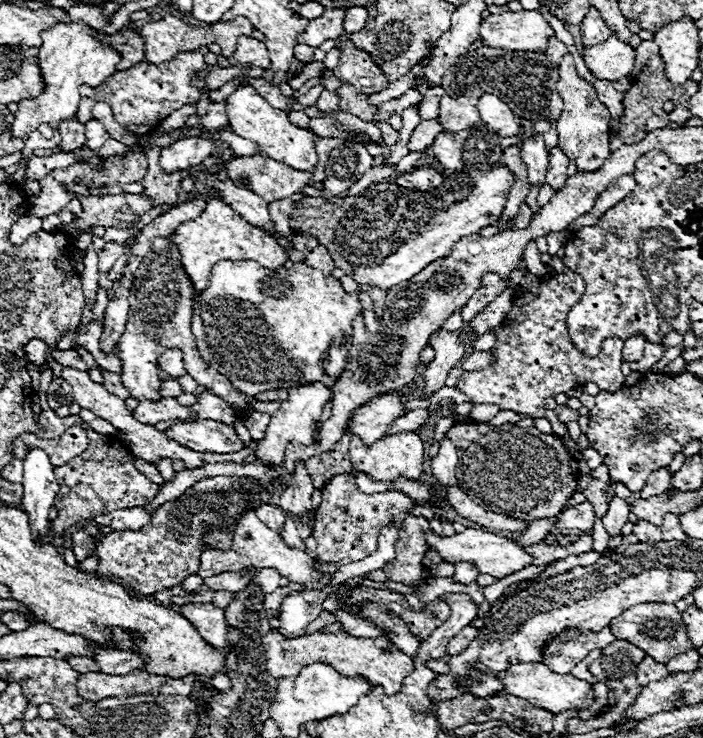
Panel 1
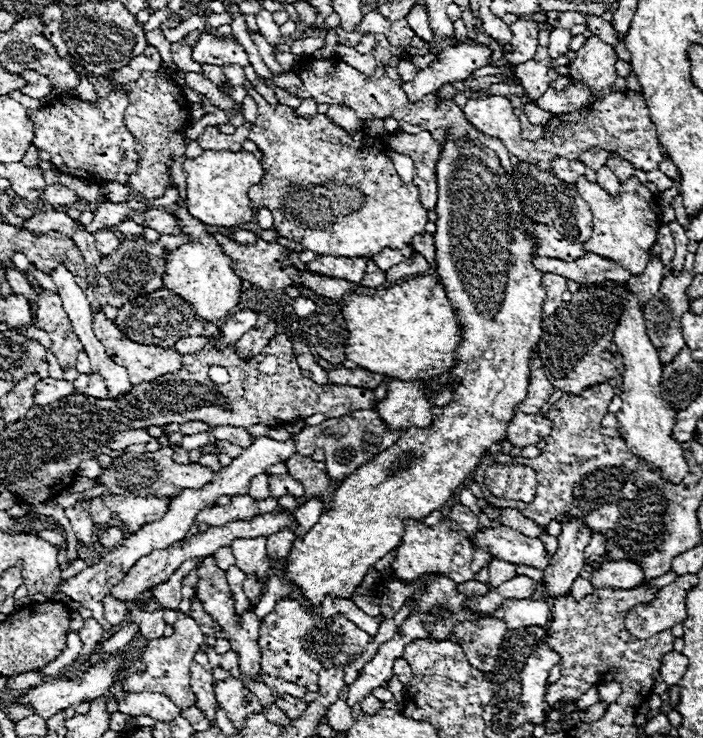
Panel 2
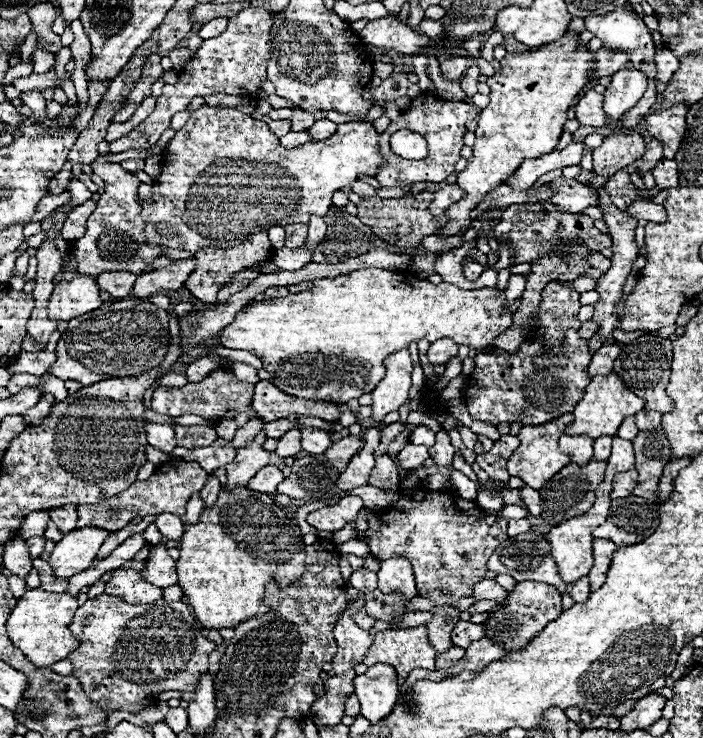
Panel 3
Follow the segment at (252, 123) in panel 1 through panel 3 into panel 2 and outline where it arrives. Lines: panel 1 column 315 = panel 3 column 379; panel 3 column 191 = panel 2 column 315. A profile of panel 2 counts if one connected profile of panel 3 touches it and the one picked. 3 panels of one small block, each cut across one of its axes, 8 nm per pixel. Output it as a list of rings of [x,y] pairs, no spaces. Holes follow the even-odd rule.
[[[250,90],[250,96],[258,102],[258,118],[252,124],[250,140],[264,154],[262,166],[266,170],[260,184],[250,188],[250,202],[254,210],[268,208],[274,216],[274,228],[280,236],[300,242],[308,250],[326,256],[344,258],[374,258],[384,248],[404,248],[416,234],[424,234],[428,222],[428,210],[422,208],[418,188],[404,184],[388,160],[388,146],[384,136],[368,136],[364,132],[348,134],[334,126],[324,114],[316,114],[312,120],[296,118],[292,108],[282,104],[268,104],[260,94]]]

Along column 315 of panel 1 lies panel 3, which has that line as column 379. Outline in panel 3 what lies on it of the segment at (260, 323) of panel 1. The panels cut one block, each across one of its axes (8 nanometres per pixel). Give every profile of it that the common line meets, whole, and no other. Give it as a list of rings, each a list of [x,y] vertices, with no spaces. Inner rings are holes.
[[[364,268],[336,278],[318,278],[312,290],[288,294],[286,298],[252,302],[250,308],[238,312],[236,320],[220,330],[220,342],[224,348],[248,350],[264,362],[264,368],[272,374],[272,384],[282,392],[308,398],[308,400],[328,400],[334,404],[346,404],[352,398],[370,394],[372,388],[384,378],[386,366],[384,360],[408,348],[410,342],[420,340],[440,340],[452,338],[456,344],[468,348],[492,348],[496,336],[512,326],[512,314],[518,310],[520,300],[508,304],[504,290],[478,288],[462,290],[454,284],[442,282],[432,284],[426,278],[404,276],[402,272],[382,270],[382,268]]]

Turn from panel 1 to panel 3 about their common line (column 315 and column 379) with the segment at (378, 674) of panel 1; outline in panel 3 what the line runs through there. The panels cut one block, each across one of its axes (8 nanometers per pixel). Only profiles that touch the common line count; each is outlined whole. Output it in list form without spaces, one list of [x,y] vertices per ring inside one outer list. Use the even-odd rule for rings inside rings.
[[[422,624],[416,628],[384,630],[376,634],[362,664],[390,664],[397,672],[398,682],[404,684],[414,668],[434,670],[434,658],[436,650],[428,644],[428,630]]]

